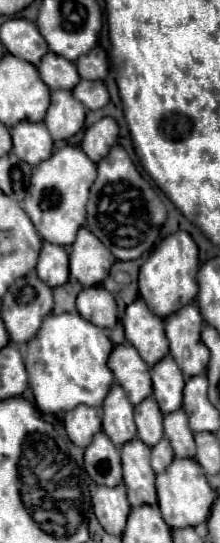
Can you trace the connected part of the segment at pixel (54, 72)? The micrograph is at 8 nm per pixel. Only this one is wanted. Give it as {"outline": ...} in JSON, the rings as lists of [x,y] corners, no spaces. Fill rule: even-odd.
{"outline":[[[51,51],[41,59],[37,69],[49,89],[69,89],[71,91],[73,85],[77,85],[77,81],[81,79],[75,63],[67,61],[65,57],[59,57]]]}

